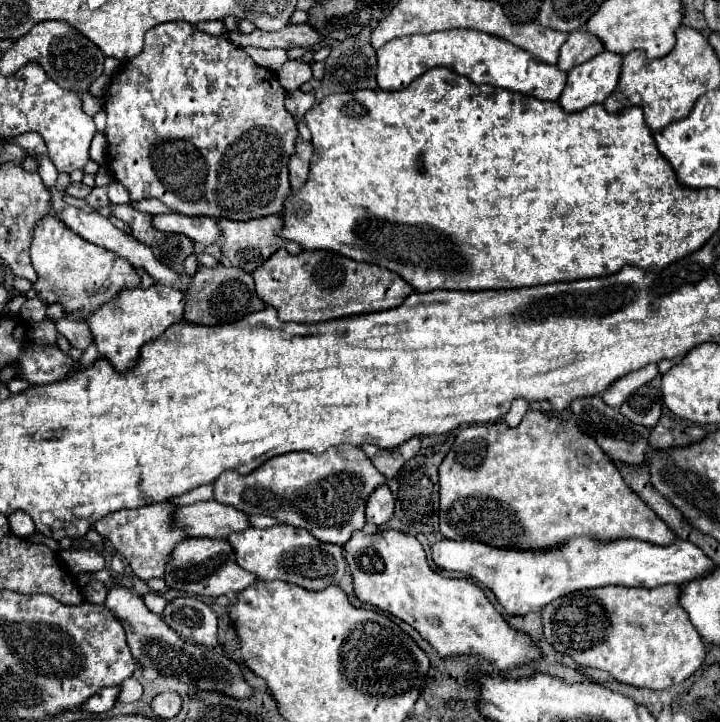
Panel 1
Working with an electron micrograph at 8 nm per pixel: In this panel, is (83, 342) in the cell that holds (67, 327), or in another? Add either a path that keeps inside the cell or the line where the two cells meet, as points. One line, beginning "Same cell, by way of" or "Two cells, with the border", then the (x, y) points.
Same cell, by way of (79, 335)

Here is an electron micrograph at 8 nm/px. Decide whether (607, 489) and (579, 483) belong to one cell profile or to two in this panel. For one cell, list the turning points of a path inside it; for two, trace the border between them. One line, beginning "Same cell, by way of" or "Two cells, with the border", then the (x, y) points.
Same cell, by way of (598, 496), (581, 496)

